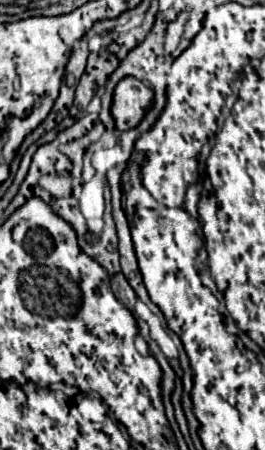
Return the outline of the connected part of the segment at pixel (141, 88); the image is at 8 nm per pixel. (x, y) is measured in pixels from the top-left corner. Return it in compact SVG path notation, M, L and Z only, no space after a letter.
M124 78L114 90L112 100L112 116L116 120L116 128L120 132L132 130L144 120L144 110L152 106L154 90L138 78Z

